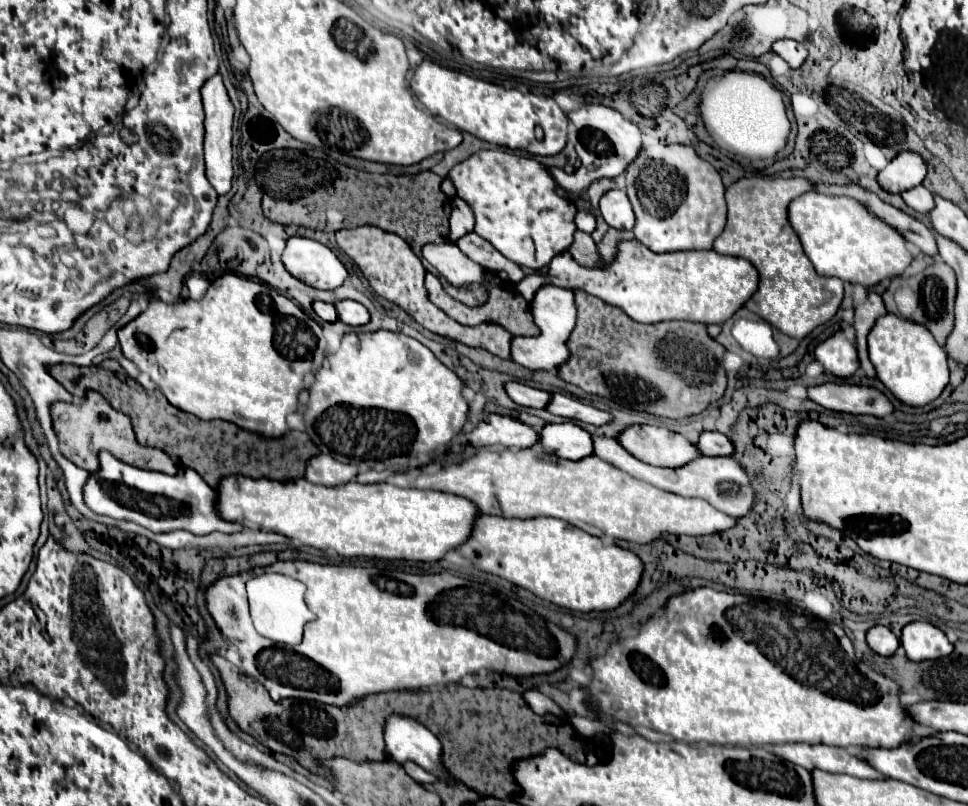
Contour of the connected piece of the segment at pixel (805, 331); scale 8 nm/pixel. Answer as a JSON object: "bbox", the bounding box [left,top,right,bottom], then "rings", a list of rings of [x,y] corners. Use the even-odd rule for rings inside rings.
{"bbox":[714,176,842,340],"rings":[[[758,176],[740,178],[726,190],[726,206],[728,206],[726,226],[724,226],[722,234],[714,240],[716,252],[730,254],[730,256],[742,256],[742,258],[750,260],[760,272],[760,288],[746,302],[746,308],[750,312],[758,314],[760,318],[764,318],[766,322],[772,322],[786,336],[792,336],[798,340],[808,336],[816,326],[826,324],[838,312],[838,306],[842,302],[842,280],[820,276],[814,270],[812,262],[806,258],[806,254],[802,250],[800,238],[796,236],[796,232],[788,220],[788,204],[794,198],[798,198],[806,192],[812,192],[812,190],[814,190],[812,184],[804,178],[774,178],[774,180],[766,180],[766,178],[758,178]]]}

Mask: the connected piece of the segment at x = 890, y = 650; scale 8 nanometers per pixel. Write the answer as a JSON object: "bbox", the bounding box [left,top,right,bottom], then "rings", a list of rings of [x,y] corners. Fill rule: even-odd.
{"bbox":[866,626,900,656],"rings":[[[886,626],[870,628],[866,632],[866,642],[880,656],[892,656],[898,650],[898,646],[900,646],[898,636],[894,636]]]}

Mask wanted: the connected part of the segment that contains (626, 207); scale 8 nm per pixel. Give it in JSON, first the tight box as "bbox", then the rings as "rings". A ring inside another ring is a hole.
{"bbox":[600,188,634,230],"rings":[[[618,188],[608,190],[600,200],[600,212],[604,220],[616,230],[634,228],[634,212],[624,190],[618,190]]]}

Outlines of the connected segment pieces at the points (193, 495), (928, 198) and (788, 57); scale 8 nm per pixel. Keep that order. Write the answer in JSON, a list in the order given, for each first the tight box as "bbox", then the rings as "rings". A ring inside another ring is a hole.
[{"bbox":[84,452,244,536],"rings":[[[108,452],[100,454],[100,470],[96,474],[90,474],[84,486],[84,500],[98,514],[106,514],[116,520],[130,520],[152,532],[188,530],[192,534],[204,536],[210,532],[234,534],[244,530],[240,524],[228,522],[218,516],[218,494],[200,478],[198,472],[182,468],[174,476],[154,474],[148,470],[136,470],[112,458],[112,454]]]},{"bbox":[902,184,934,216],"rings":[[[918,184],[918,186],[910,188],[910,190],[904,190],[902,192],[902,198],[904,198],[904,202],[908,206],[912,206],[914,210],[918,210],[918,212],[922,212],[926,216],[932,210],[932,202],[934,202],[932,192],[926,186],[922,186],[922,184]]]},{"bbox":[772,40,808,68],"rings":[[[778,40],[772,44],[772,52],[788,62],[790,68],[800,68],[808,56],[808,50],[802,42],[796,40]]]}]

